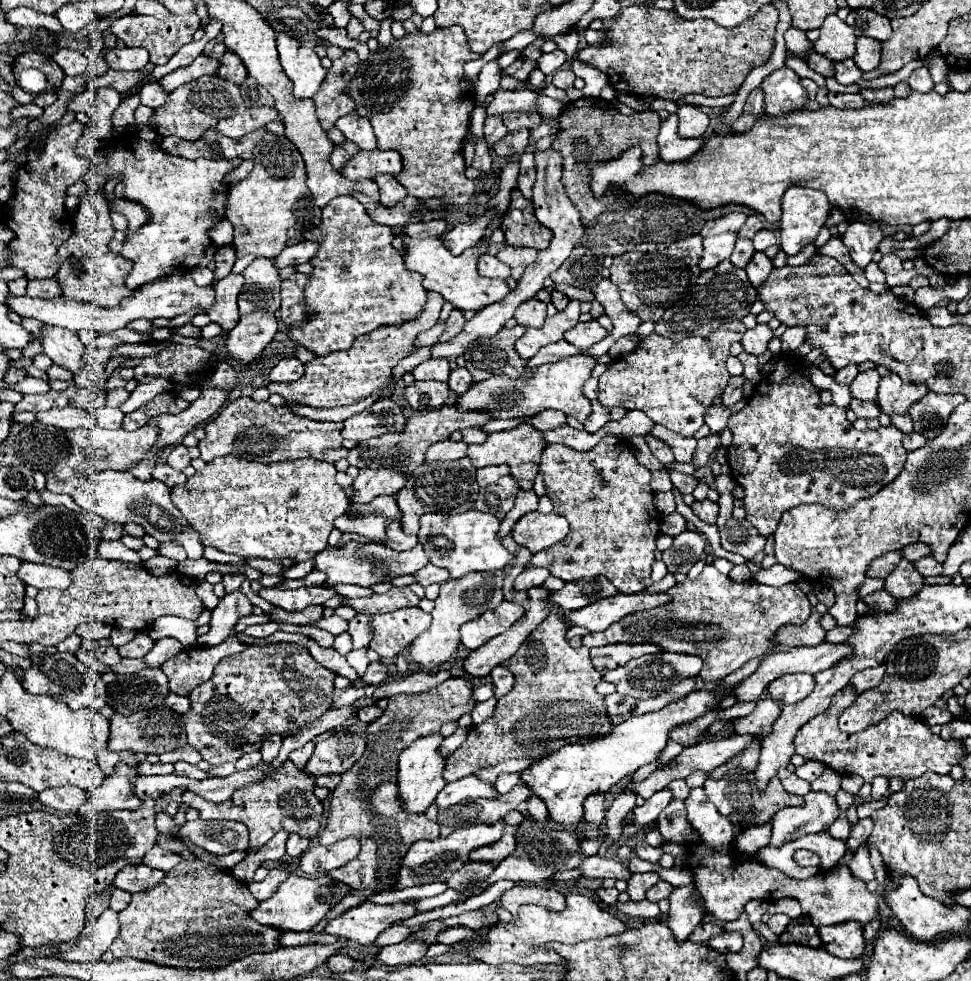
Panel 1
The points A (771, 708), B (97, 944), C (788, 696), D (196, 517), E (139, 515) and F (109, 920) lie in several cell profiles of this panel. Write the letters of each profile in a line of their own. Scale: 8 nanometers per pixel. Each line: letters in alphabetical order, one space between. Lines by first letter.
A
B F
C
D
E

